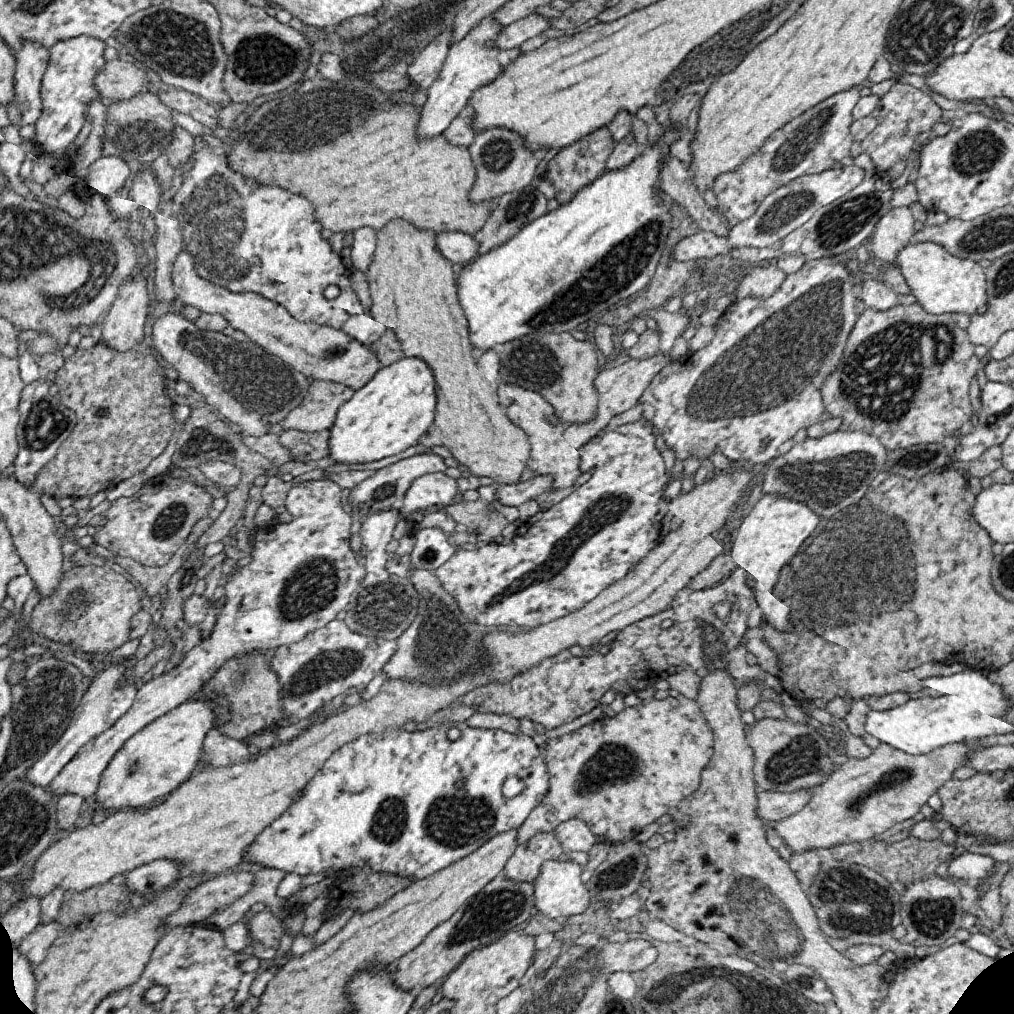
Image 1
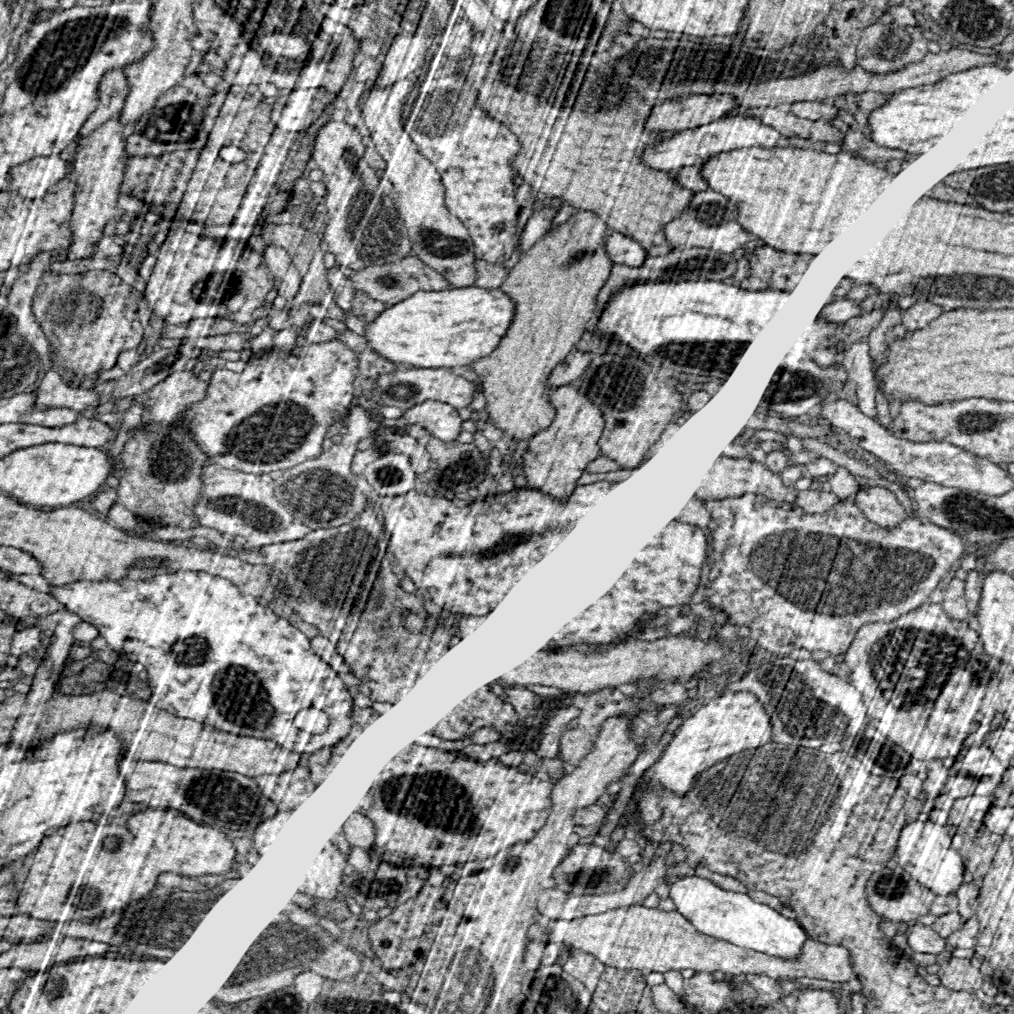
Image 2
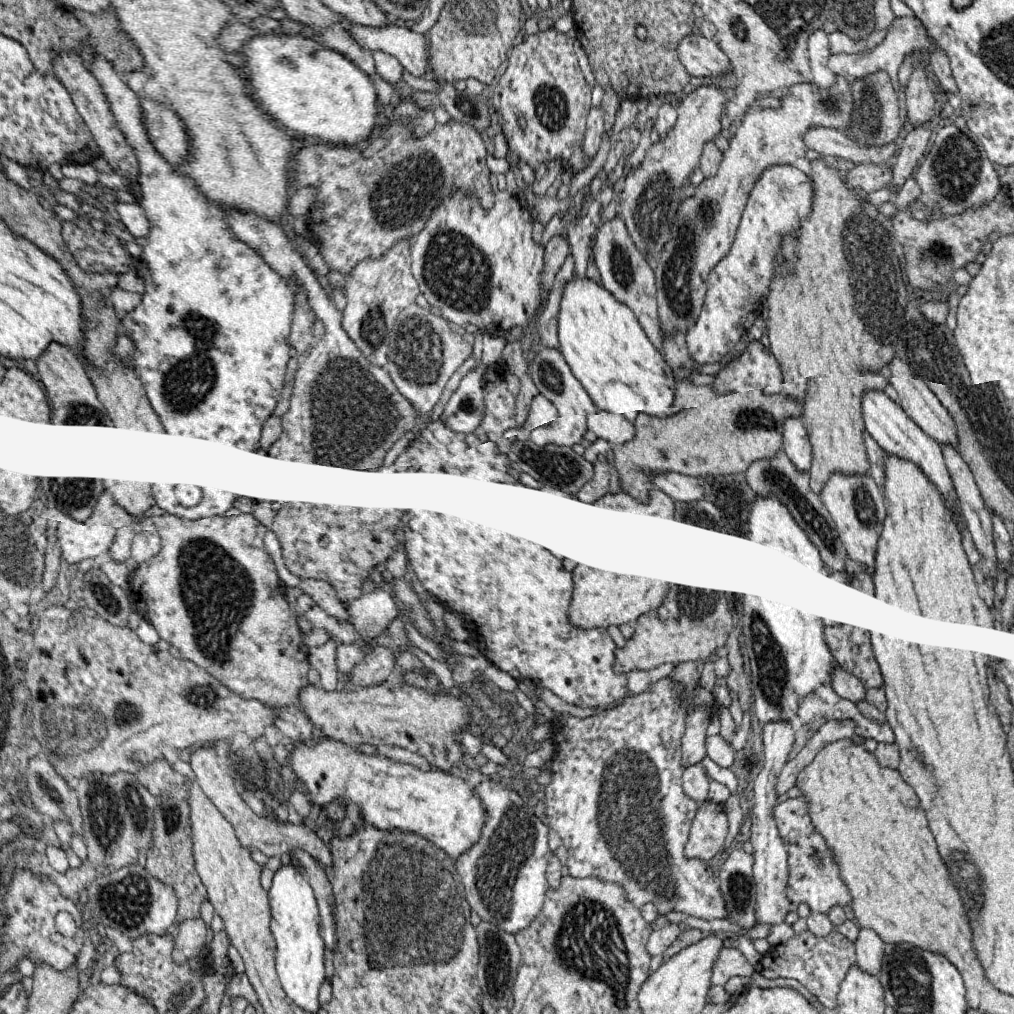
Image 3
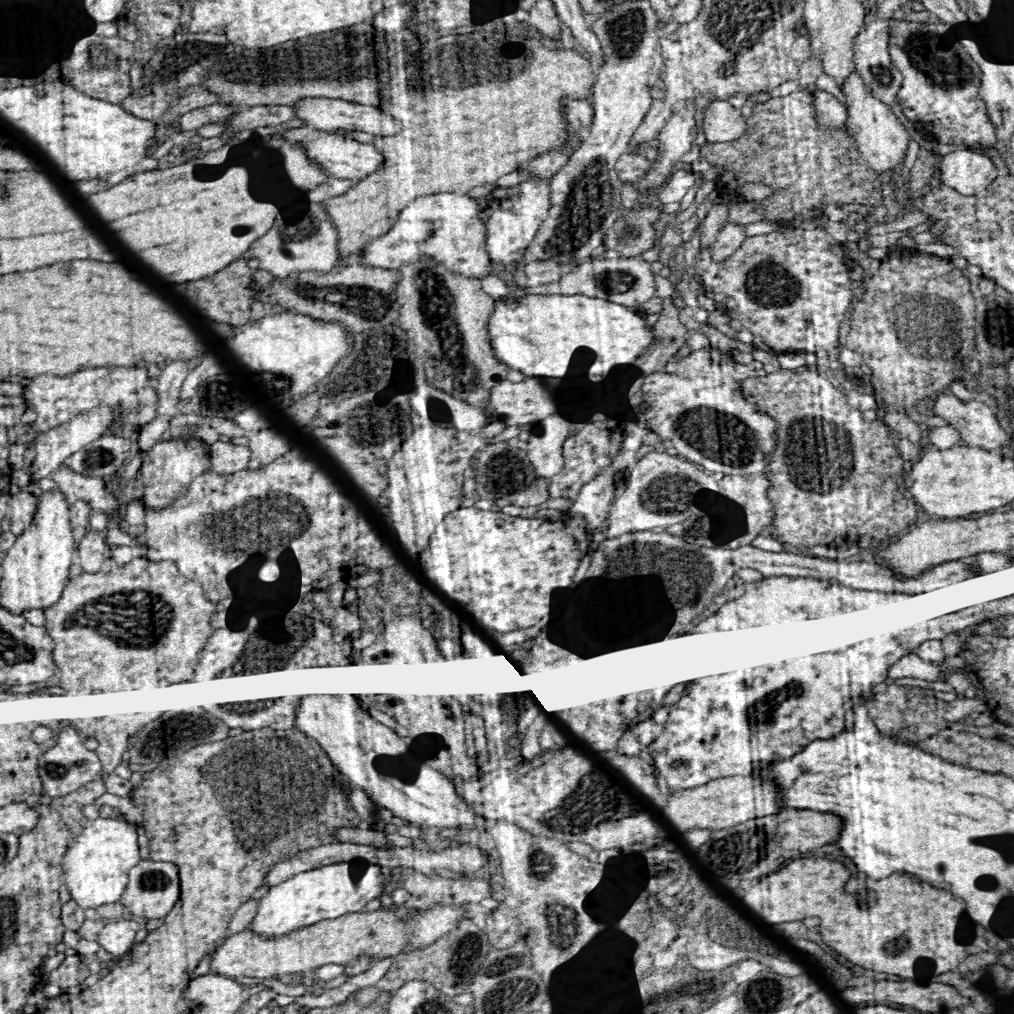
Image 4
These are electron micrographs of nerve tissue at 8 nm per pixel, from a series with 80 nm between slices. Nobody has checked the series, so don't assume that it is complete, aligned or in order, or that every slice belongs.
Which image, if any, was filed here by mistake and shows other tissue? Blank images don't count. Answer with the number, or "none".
none

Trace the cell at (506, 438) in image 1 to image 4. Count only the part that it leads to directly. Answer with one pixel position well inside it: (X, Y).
(449, 318)

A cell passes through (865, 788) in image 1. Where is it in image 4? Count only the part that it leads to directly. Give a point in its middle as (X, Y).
(343, 940)

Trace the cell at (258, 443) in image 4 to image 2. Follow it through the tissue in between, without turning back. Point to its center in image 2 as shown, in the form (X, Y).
(715, 478)

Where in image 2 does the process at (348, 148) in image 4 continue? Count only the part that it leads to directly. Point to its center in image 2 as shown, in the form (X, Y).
(689, 147)

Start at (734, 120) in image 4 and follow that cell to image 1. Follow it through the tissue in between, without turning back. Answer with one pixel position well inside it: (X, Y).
(124, 325)

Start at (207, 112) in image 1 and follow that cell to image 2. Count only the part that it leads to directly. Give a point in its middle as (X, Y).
(478, 10)

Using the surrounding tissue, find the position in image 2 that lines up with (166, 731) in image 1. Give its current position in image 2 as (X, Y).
(84, 460)

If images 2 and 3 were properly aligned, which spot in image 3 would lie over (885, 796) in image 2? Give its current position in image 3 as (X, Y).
(466, 1003)

